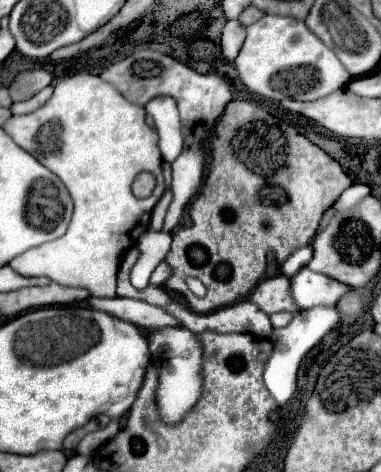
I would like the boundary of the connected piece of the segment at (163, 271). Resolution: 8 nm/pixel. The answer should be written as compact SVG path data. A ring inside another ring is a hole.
M162 261L150 277L149 285L162 285L172 274L166 261Z

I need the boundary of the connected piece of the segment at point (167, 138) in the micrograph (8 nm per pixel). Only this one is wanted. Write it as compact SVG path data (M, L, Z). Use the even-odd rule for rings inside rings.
M158 96L152 98L144 106L146 114L152 118L154 128L158 132L158 148L164 162L174 162L184 146L182 136L182 122L176 108L176 102L170 96Z

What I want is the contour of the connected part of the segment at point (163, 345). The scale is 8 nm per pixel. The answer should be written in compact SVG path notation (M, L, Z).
M164 328L164 332L150 332L148 336L152 360L156 362L156 356L160 356L164 366L160 368L160 384L156 392L160 418L166 424L178 424L202 394L202 346L196 340L196 334L188 328Z

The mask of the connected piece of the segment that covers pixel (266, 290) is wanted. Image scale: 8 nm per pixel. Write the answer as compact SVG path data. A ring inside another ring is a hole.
M282 273L260 280L250 294L250 300L258 304L258 308L268 316L279 312L301 312L290 296L288 277Z

